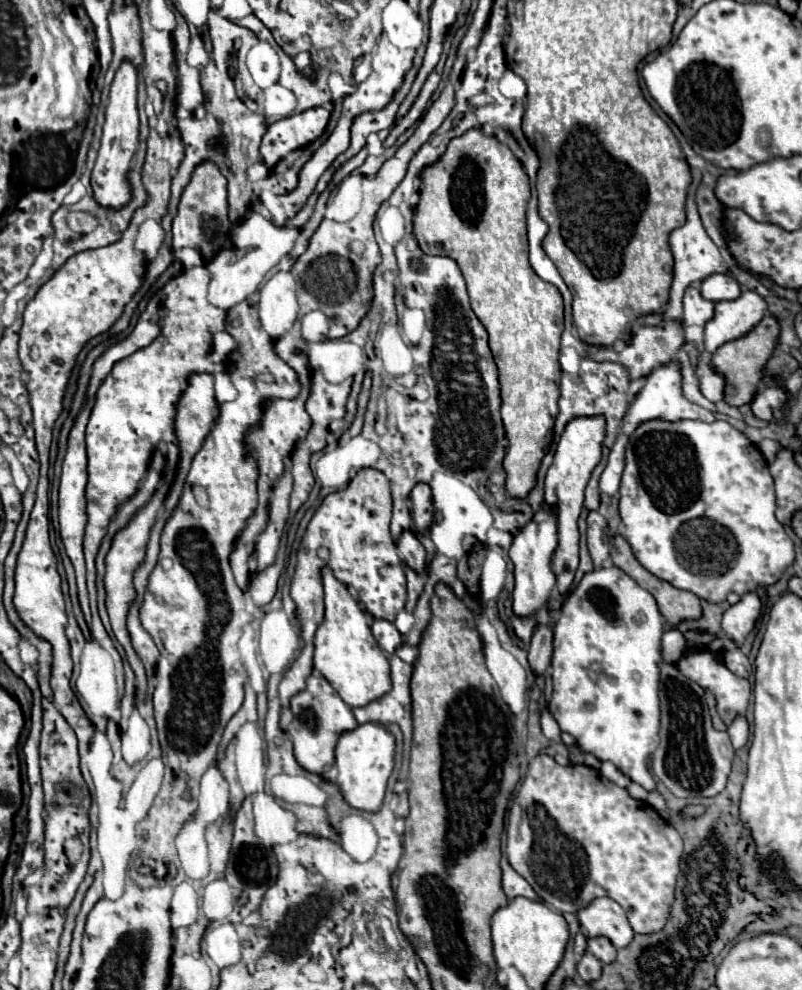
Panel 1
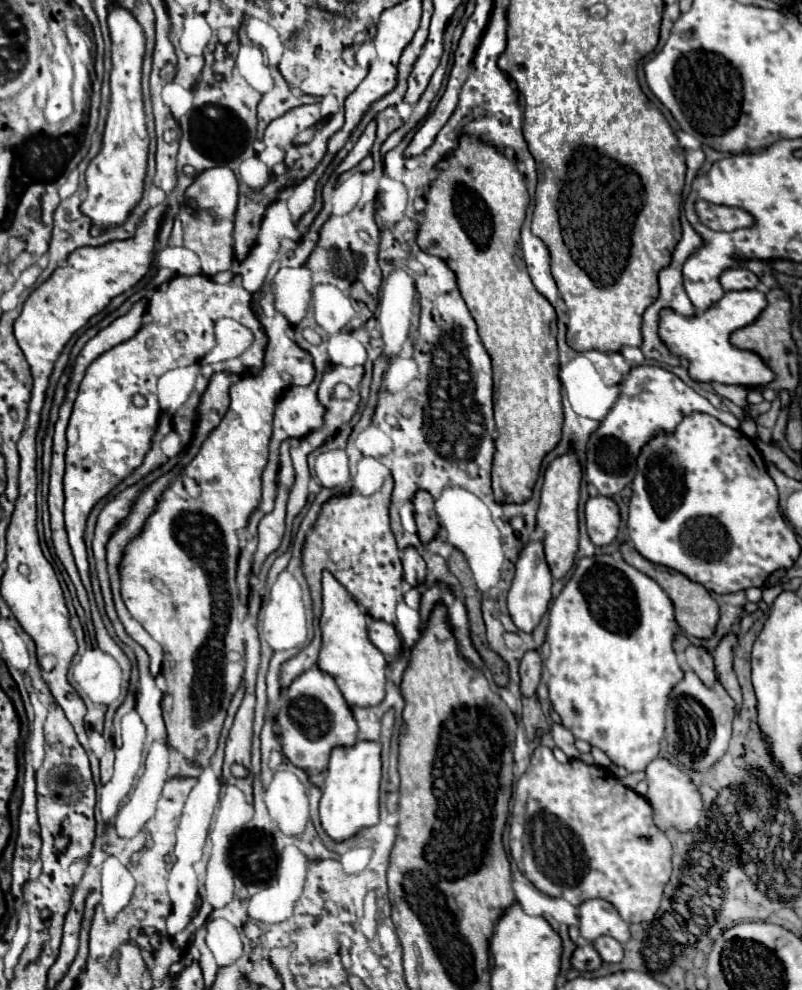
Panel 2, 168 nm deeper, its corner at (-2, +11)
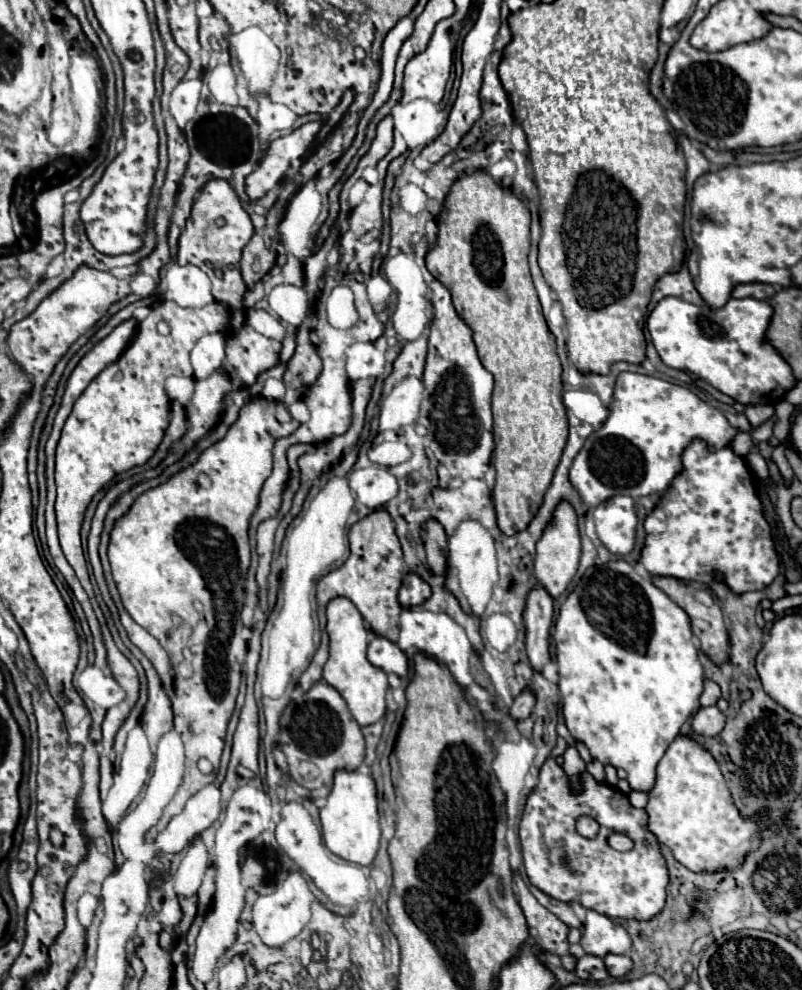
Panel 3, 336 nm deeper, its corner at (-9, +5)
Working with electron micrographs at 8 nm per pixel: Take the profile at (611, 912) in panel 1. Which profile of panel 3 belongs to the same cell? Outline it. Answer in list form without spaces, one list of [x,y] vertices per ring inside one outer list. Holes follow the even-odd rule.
[[[594,910],[586,914],[580,944],[586,954],[598,958],[604,958],[606,954],[630,954],[632,948],[632,940],[624,926]]]

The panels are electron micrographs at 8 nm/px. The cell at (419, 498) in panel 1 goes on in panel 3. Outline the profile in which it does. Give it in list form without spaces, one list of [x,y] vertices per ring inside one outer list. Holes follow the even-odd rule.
[[[436,520],[426,522],[426,564],[432,570],[432,574],[446,574],[446,544],[448,536],[444,528]]]

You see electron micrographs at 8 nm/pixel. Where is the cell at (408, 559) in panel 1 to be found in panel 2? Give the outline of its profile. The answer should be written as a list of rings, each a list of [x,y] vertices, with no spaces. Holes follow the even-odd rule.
[[[407,546],[403,550],[403,576],[411,586],[417,586],[425,580],[425,560],[421,558],[421,554],[417,552],[415,546]]]

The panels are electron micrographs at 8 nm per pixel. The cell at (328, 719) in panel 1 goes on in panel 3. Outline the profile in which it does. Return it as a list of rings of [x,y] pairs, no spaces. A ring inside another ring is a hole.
[[[316,682],[298,704],[286,706],[280,716],[280,742],[286,754],[290,778],[310,790],[312,798],[326,798],[338,770],[358,770],[364,760],[364,736],[354,722],[344,698],[326,682]]]

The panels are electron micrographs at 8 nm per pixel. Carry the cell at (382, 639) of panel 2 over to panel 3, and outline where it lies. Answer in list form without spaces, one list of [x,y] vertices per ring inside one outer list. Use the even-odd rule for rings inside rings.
[[[376,636],[368,646],[368,660],[372,666],[380,668],[386,674],[396,674],[398,678],[404,678],[408,672],[406,654],[390,640]]]

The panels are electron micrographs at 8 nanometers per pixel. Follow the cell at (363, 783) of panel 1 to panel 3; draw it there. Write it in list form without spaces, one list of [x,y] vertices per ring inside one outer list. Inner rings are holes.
[[[338,770],[338,774],[334,776],[332,792],[326,798],[324,808],[320,810],[320,824],[324,844],[328,846],[330,852],[360,866],[372,864],[380,842],[380,824],[378,824],[376,786],[366,770],[356,772]]]

